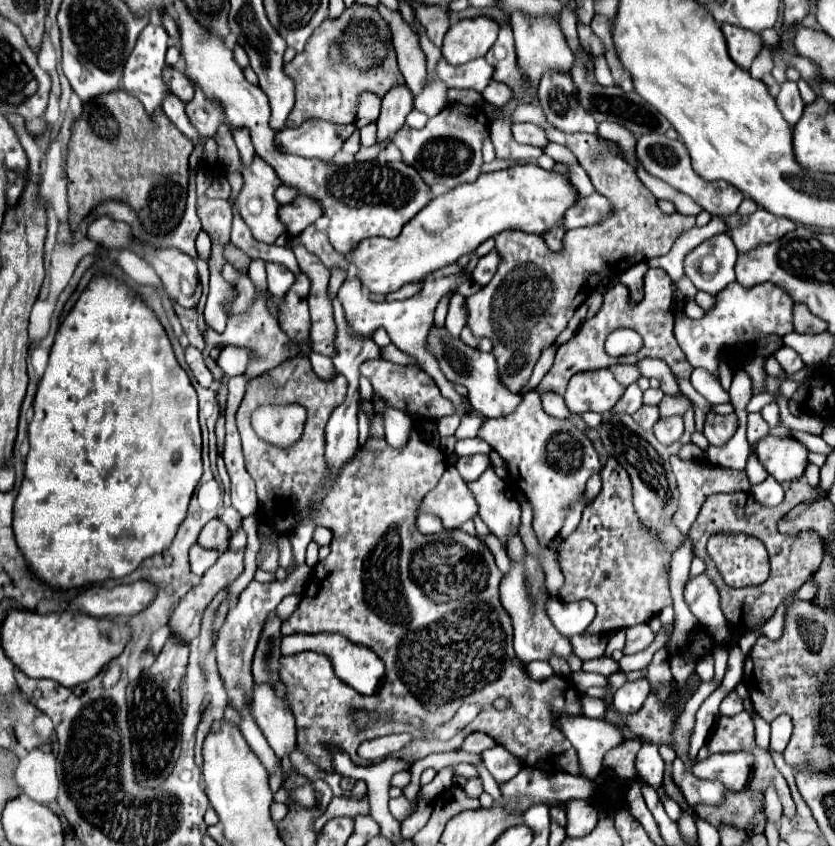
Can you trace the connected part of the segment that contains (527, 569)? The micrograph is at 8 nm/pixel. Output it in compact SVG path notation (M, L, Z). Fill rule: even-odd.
M509 557L511 569L501 581L501 603L505 611L513 619L515 627L515 653L521 661L529 663L535 659L549 661L553 655L567 659L573 655L573 647L567 637L563 637L551 623L547 615L547 599L549 595L545 593L545 571L541 567L539 557L523 557L521 561L515 561Z

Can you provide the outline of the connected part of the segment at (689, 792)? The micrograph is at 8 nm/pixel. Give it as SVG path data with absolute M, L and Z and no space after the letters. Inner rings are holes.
M678 757L672 763L671 773L674 782L679 783L689 805L697 805L697 803L709 803L709 805L717 803L719 805L719 801L723 801L723 793L727 791L723 783L699 779L685 769L683 762Z

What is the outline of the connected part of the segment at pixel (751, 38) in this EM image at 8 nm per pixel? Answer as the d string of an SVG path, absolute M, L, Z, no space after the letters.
M721 25L721 31L723 31L725 39L727 39L731 59L739 67L749 69L751 61L761 51L761 37L757 33L753 33L753 31L739 29L739 27L733 27L733 25Z

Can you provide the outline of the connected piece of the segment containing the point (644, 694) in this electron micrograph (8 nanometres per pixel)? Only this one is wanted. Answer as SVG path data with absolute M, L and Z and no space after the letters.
M639 679L639 681L633 681L633 683L625 683L621 689L615 691L613 695L613 705L619 713L637 713L645 699L649 697L651 693L651 687L645 679Z

